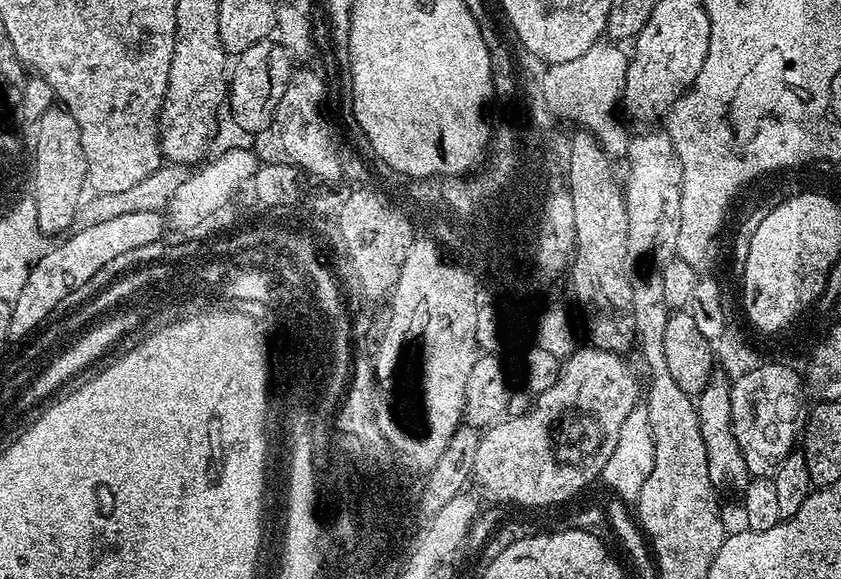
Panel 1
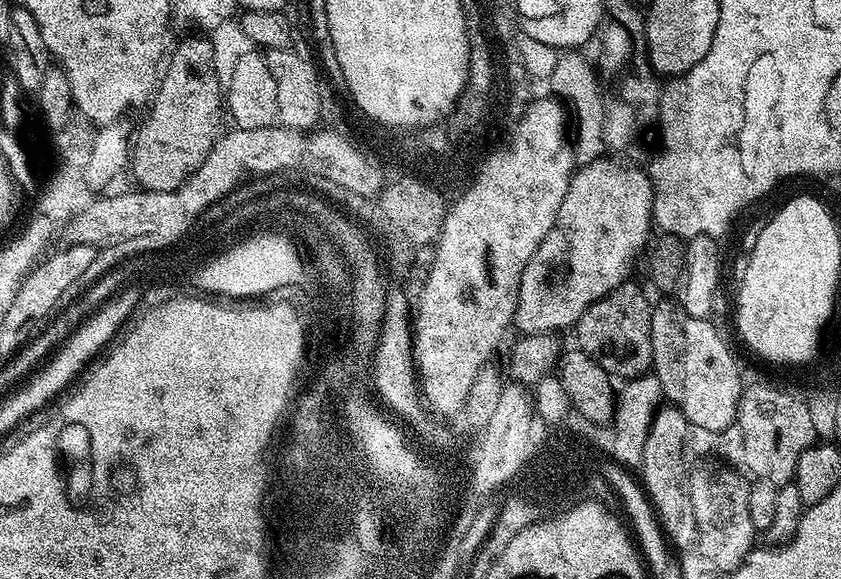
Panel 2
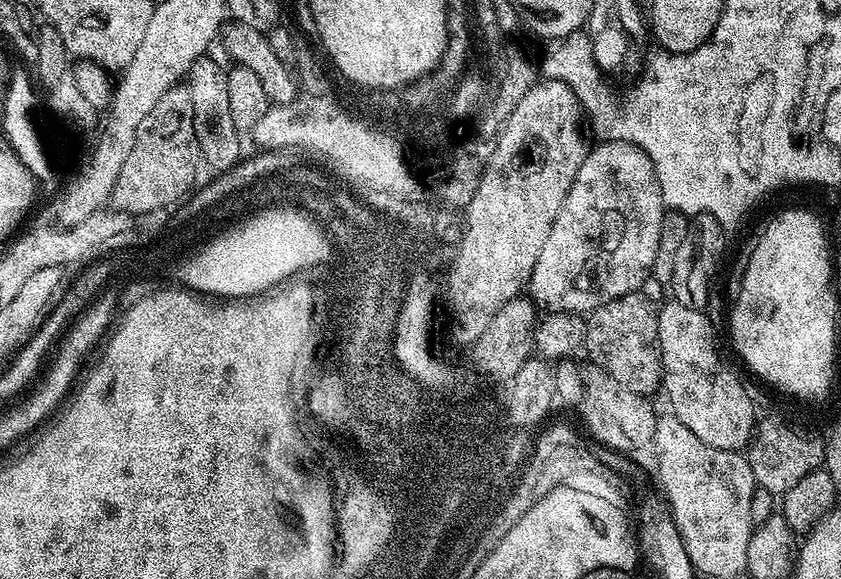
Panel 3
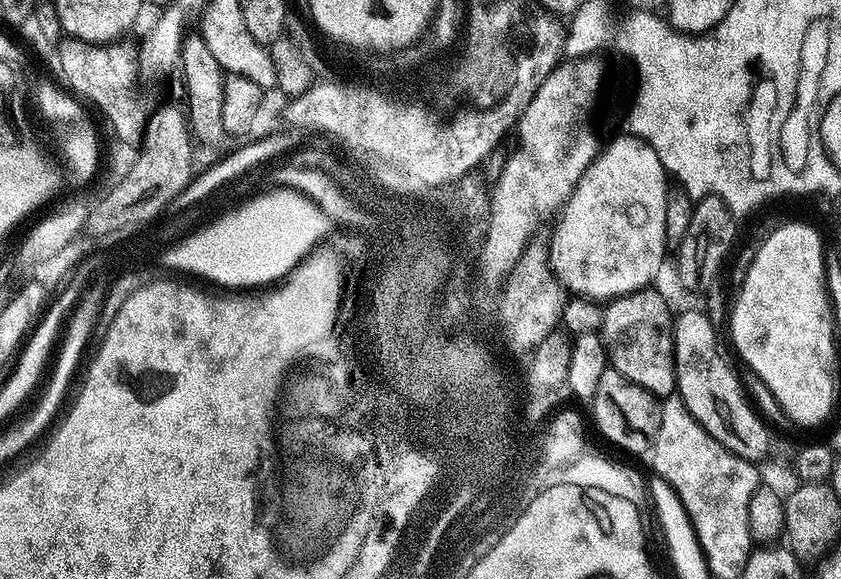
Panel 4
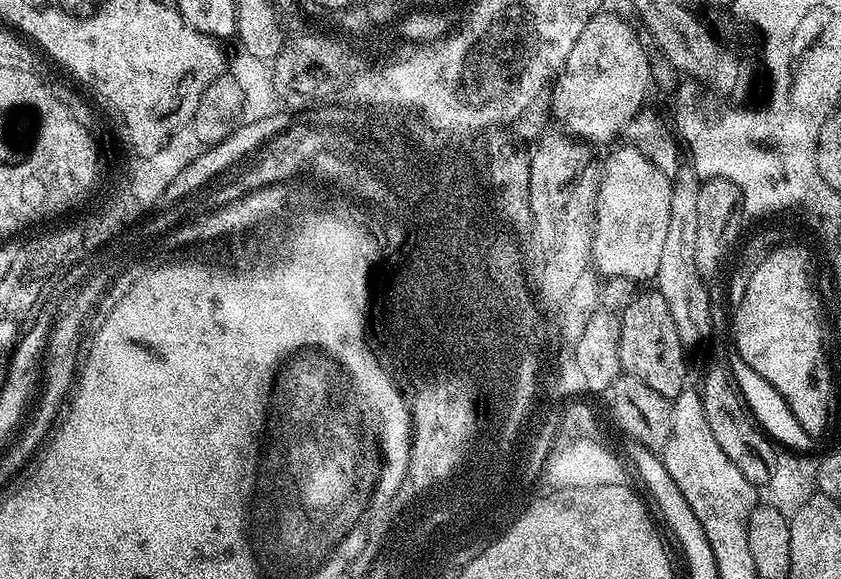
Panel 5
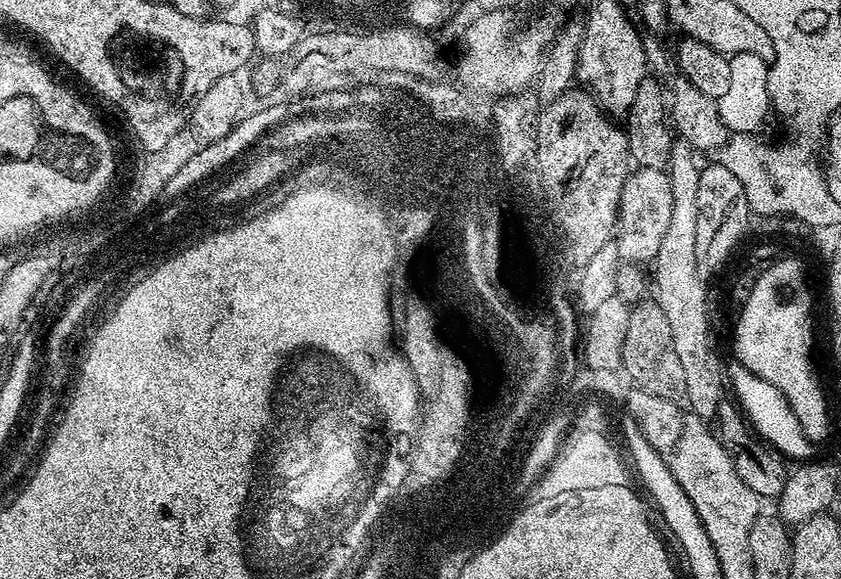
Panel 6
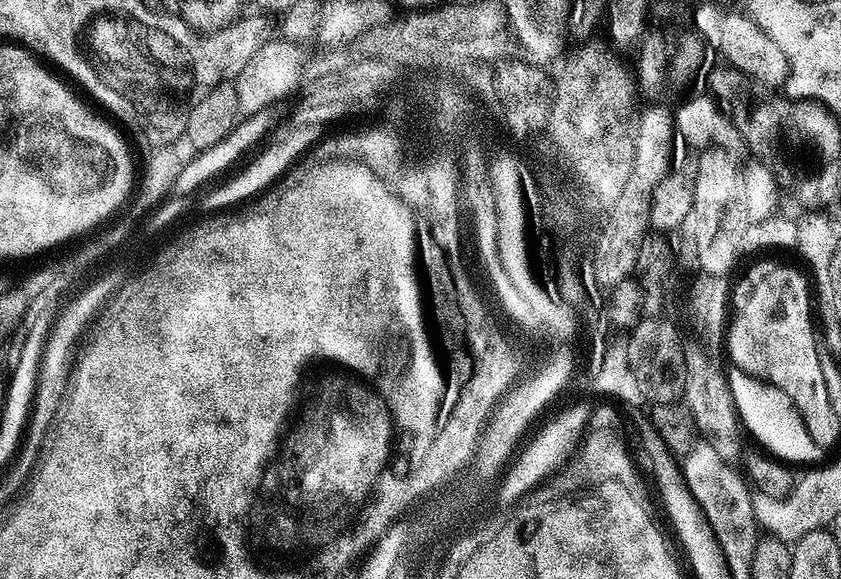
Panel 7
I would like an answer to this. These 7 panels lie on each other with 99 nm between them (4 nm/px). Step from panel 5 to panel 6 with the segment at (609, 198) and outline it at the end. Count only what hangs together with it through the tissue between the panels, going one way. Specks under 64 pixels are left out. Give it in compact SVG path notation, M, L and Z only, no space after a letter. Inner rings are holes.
M637 167L631 173L621 192L619 225L615 232L614 247L624 262L652 262L669 229L674 197L671 178L667 171Z

